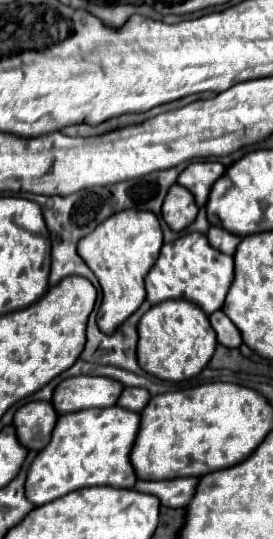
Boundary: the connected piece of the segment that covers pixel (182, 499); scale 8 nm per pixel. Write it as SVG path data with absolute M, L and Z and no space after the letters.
M173 478L173 480L137 480L133 490L153 494L161 500L167 508L185 508L187 502L193 496L193 490L197 486L197 478Z

